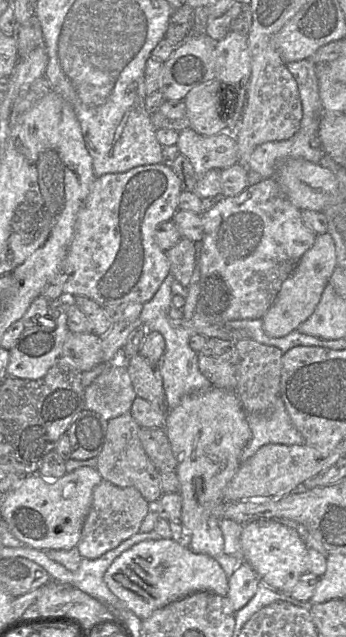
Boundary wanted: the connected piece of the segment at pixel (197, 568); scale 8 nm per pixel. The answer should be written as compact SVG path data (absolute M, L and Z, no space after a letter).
M173 539L139 542L121 553L108 567L104 581L111 592L140 619L191 593L206 591L227 596L228 578L211 556L193 552Z

